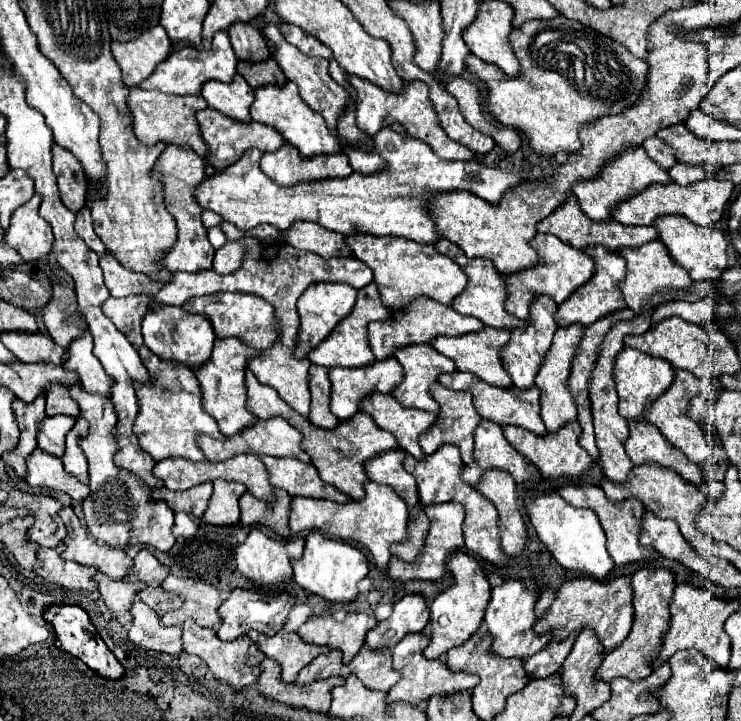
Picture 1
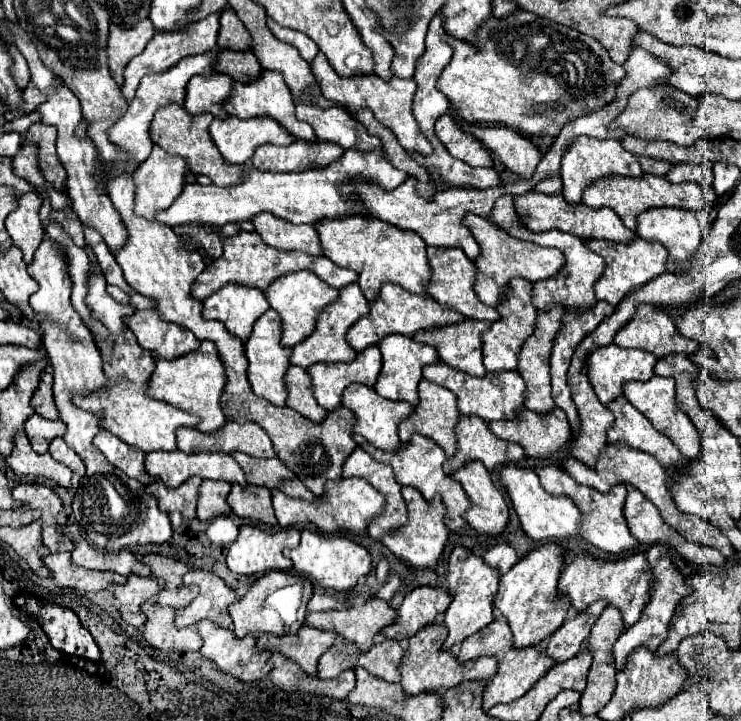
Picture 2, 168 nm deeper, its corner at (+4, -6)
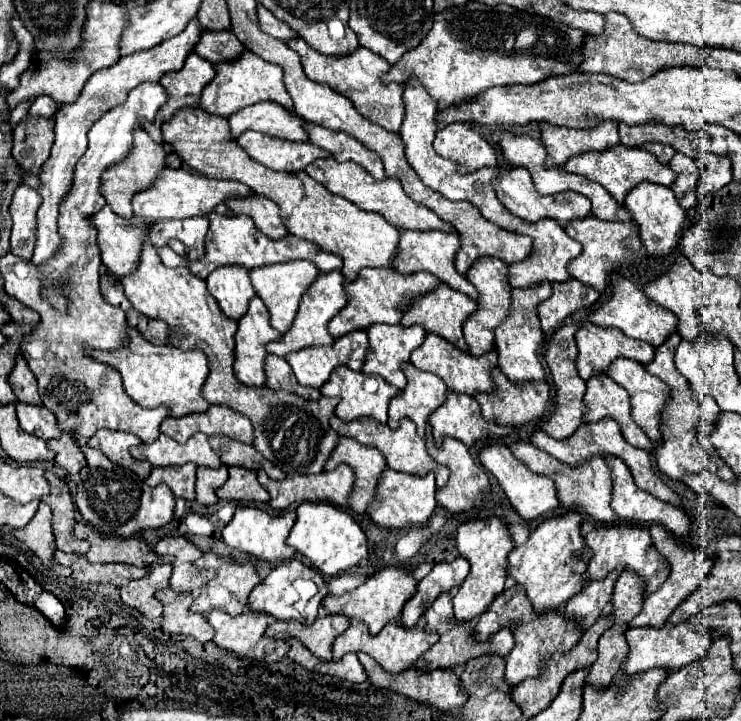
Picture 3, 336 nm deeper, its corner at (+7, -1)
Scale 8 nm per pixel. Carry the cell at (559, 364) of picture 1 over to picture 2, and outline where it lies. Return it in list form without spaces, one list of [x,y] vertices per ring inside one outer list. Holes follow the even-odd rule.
[[[553,303],[549,309],[537,311],[537,321],[535,321],[535,331],[527,337],[523,347],[519,349],[519,369],[521,377],[525,381],[525,407],[535,411],[535,413],[547,413],[555,407],[551,399],[551,377],[549,377],[549,357],[551,357],[551,347],[553,339],[561,327],[561,317],[563,317],[563,307],[559,303]]]

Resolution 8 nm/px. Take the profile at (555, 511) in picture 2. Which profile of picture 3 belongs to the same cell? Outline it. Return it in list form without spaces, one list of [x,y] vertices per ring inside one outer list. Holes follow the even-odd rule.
[[[486,446],[482,452],[480,452],[480,462],[482,466],[498,480],[498,484],[502,486],[502,490],[506,492],[510,504],[514,506],[514,510],[524,518],[524,520],[536,520],[540,516],[544,516],[546,512],[552,512],[560,506],[560,500],[558,500],[558,494],[556,494],[556,486],[550,478],[546,476],[540,476],[540,474],[534,474],[530,472],[520,460],[514,458],[512,450],[506,448],[506,446]]]

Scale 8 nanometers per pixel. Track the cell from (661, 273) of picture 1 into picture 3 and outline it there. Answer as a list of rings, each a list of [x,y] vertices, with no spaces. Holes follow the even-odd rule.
[[[588,216],[584,220],[578,220],[578,222],[570,222],[568,228],[566,228],[566,234],[578,242],[582,242],[584,246],[584,252],[570,262],[568,266],[568,272],[580,280],[582,284],[586,286],[592,286],[594,290],[598,292],[604,292],[606,286],[608,286],[608,278],[614,274],[614,270],[622,270],[626,266],[632,266],[632,264],[638,264],[642,258],[644,258],[644,252],[642,248],[640,250],[632,250],[628,248],[624,242],[638,234],[638,226],[636,222],[608,222],[608,220],[598,220],[594,216]]]

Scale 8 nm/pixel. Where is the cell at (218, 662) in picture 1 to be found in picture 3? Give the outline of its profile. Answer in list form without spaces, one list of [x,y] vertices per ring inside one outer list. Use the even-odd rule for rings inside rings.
[[[212,610],[206,620],[212,624],[212,628],[216,630],[212,642],[232,654],[236,654],[238,658],[248,658],[248,660],[260,660],[260,662],[276,662],[280,658],[286,656],[288,652],[288,644],[284,640],[274,640],[274,638],[266,638],[264,630],[268,626],[268,616],[264,614],[256,614],[256,612],[246,612],[240,614],[236,618],[228,616],[222,610]]]

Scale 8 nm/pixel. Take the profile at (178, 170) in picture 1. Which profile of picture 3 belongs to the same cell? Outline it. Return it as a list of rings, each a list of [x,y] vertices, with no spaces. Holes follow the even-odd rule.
[[[136,130],[136,138],[134,138],[134,148],[132,152],[128,154],[128,158],[124,162],[118,162],[116,166],[112,166],[110,170],[104,172],[104,178],[102,178],[102,192],[104,192],[104,198],[106,198],[106,204],[116,210],[118,216],[122,218],[132,218],[134,212],[132,212],[132,198],[136,192],[142,192],[146,188],[150,188],[156,180],[158,180],[158,174],[162,170],[166,170],[166,152],[162,148],[162,144],[156,144],[144,130]]]

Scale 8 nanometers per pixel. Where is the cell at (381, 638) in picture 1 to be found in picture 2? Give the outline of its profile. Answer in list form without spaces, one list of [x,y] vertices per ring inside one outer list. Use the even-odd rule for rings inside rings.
[[[417,587],[413,589],[403,605],[397,609],[397,619],[383,629],[383,635],[395,641],[405,641],[413,637],[421,627],[433,623],[451,603],[451,595],[441,587]]]

